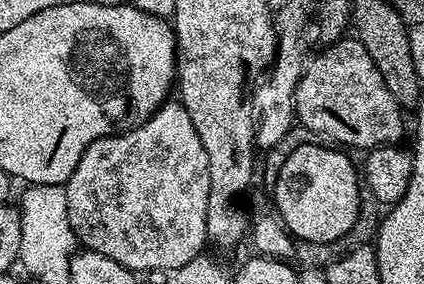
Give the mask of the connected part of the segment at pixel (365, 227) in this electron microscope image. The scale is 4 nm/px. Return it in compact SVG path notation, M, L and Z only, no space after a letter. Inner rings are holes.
M285 145L272 146L265 151L266 159L260 162L260 180L255 181L248 191L248 210L252 215L252 221L248 226L249 241L254 241L254 246L259 255L268 258L277 258L279 260L293 259L293 254L302 262L307 262L310 266L319 266L325 268L338 257L340 251L345 252L356 248L357 246L368 246L375 241L378 233L378 224L380 221L380 207L376 196L369 192L361 195L358 203L358 219L356 224L346 233L344 238L339 238L337 242L303 242L294 237L286 225L282 222L280 212L276 208L272 197L272 187L275 178L278 177L280 168L284 164L288 150Z

